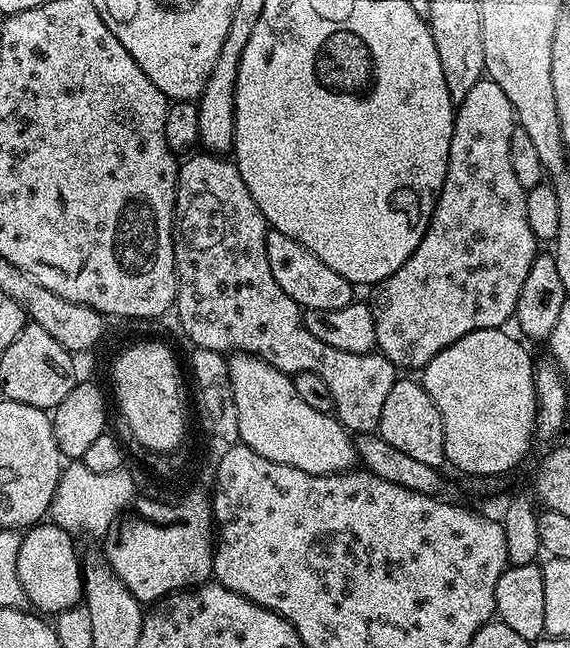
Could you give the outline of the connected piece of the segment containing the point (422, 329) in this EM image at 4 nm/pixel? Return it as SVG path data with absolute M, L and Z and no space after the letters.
M487 78L474 82L473 88L466 93L466 98L462 98L462 102L455 109L452 141L448 155L448 173L440 195L436 198L436 208L432 212L426 234L422 238L422 242L418 242L414 254L410 254L410 258L406 258L406 262L402 262L402 266L398 266L398 270L394 270L394 274L390 274L390 278L375 285L376 297L370 300L370 307L374 314L376 348L380 355L385 356L398 370L404 370L404 368L423 370L430 362L430 358L434 358L434 354L446 350L446 346L458 342L458 338L466 338L466 334L470 334L474 330L504 328L507 320L509 323L515 317L518 294L522 294L522 282L526 282L526 274L529 273L530 266L538 255L536 235L534 230L530 230L530 222L526 222L526 198L524 197L526 189L518 186L518 178L514 178L514 170L510 167L510 134L515 127L517 127L516 113L512 111L510 98L506 98L506 94L502 94L502 86L498 86L498 82Z

